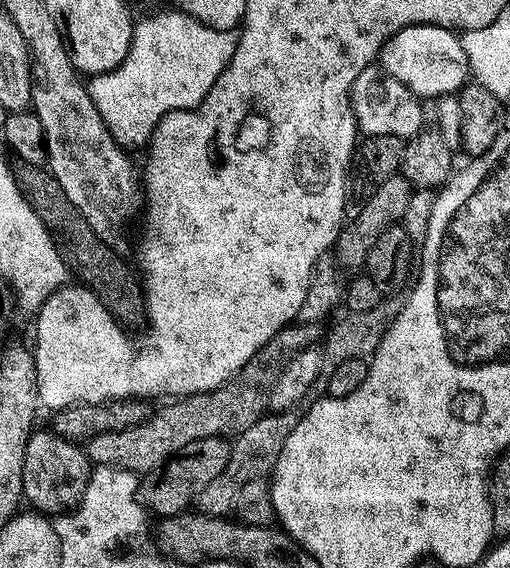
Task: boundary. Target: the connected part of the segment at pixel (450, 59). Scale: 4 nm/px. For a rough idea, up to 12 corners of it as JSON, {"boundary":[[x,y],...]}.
{"boundary":[[411,24],[378,63],[415,96],[469,83],[455,31]]}

